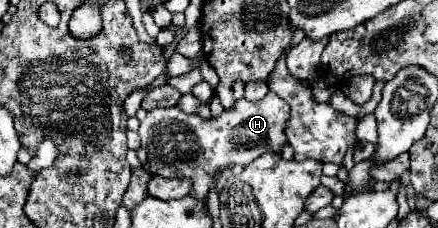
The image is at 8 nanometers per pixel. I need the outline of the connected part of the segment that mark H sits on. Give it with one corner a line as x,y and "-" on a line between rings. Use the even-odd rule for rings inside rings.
270,93
260,101
240,99
234,109
224,111
218,119
204,121
198,115
188,115
176,107
152,109
140,123
138,135
142,149
148,153
148,165
152,173
166,179
190,179
194,199
206,201
210,187
214,185
214,173
220,167
248,165
262,153
282,153
286,145
286,123
290,107
278,95

